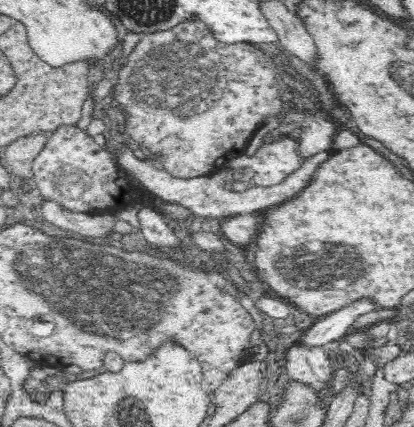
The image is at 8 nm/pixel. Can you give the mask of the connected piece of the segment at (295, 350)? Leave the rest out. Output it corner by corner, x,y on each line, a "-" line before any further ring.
302,342
293,343
282,355
286,358
286,372
293,379
323,391
331,377
330,350
318,345
307,347

